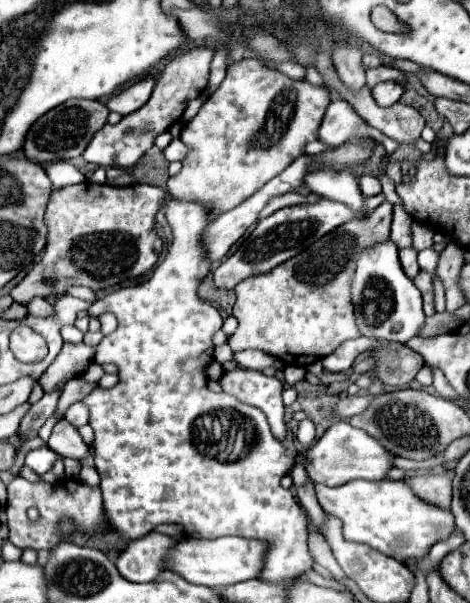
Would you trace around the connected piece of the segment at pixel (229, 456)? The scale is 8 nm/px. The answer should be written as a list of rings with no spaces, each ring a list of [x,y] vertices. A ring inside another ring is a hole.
[[[171,198],[167,204],[165,204],[165,216],[167,216],[167,222],[171,226],[171,232],[173,232],[173,242],[169,246],[169,252],[165,256],[165,260],[153,270],[153,274],[149,276],[147,282],[143,284],[137,284],[137,286],[129,286],[129,288],[123,288],[123,290],[117,290],[105,298],[101,298],[99,302],[95,302],[87,310],[90,317],[99,317],[99,315],[105,312],[113,312],[119,320],[119,326],[115,332],[111,332],[109,336],[105,336],[101,340],[101,344],[97,346],[97,352],[95,352],[95,362],[113,362],[117,368],[119,368],[119,382],[105,390],[105,388],[95,388],[89,396],[83,398],[83,404],[87,404],[89,408],[89,424],[95,432],[95,440],[93,440],[93,458],[95,458],[95,468],[101,476],[101,494],[103,494],[103,508],[105,508],[105,516],[107,516],[107,522],[109,526],[113,528],[113,532],[119,534],[121,540],[133,540],[133,538],[139,538],[147,532],[151,532],[153,528],[157,528],[159,524],[181,524],[185,528],[185,532],[193,538],[219,538],[219,536],[241,536],[241,538],[251,538],[251,540],[261,540],[261,542],[267,542],[269,544],[269,552],[265,554],[265,564],[259,572],[259,580],[263,582],[273,582],[273,584],[283,584],[283,582],[291,582],[295,578],[299,578],[305,570],[309,570],[313,566],[313,558],[309,556],[309,550],[307,550],[307,514],[301,510],[301,506],[297,504],[293,492],[289,490],[283,490],[279,486],[279,480],[293,468],[293,454],[283,446],[279,444],[271,430],[269,430],[269,424],[267,424],[267,418],[261,410],[253,408],[253,406],[247,406],[243,402],[239,402],[237,398],[229,396],[229,394],[215,394],[207,388],[207,374],[205,374],[205,368],[213,362],[213,334],[223,326],[223,318],[219,314],[219,310],[215,306],[211,306],[209,302],[203,302],[199,296],[197,296],[197,288],[201,284],[201,280],[209,274],[211,270],[211,262],[205,254],[205,248],[203,248],[203,232],[205,232],[205,224],[209,224],[211,220],[217,218],[217,212],[201,206],[199,202],[181,202],[177,198]],[[235,418],[245,418],[245,430],[235,428]]]

